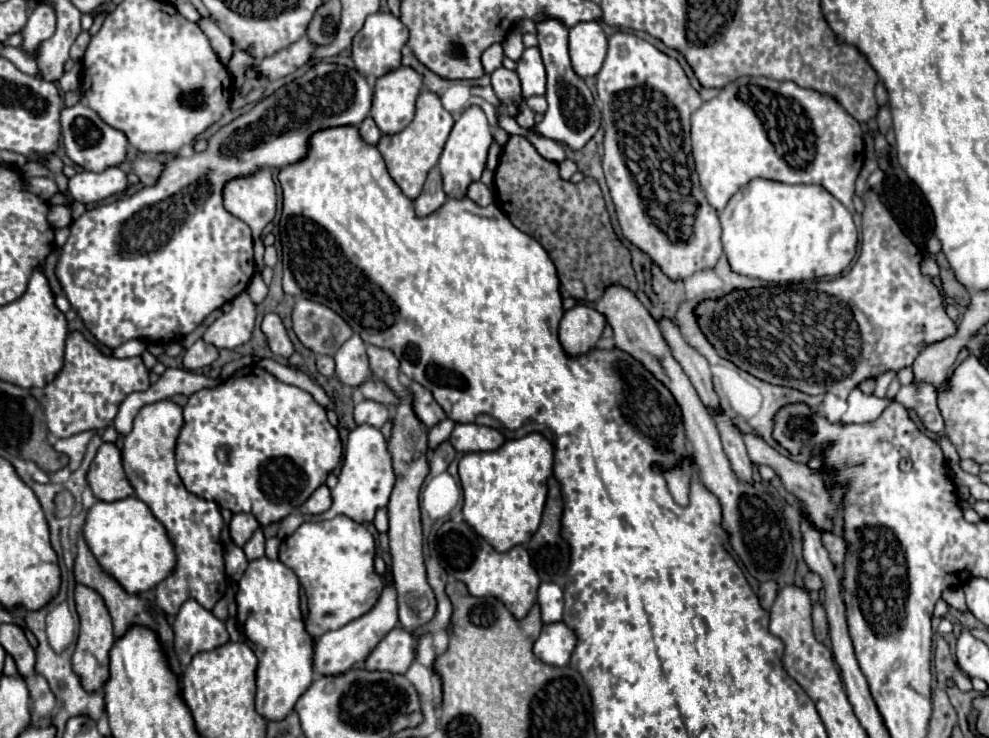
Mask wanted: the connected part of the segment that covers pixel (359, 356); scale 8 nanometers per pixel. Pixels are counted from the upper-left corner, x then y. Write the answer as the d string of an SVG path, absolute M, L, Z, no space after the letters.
M358 334L342 344L342 348L334 356L336 360L336 376L348 386L360 386L368 376L372 376L366 356L366 344Z

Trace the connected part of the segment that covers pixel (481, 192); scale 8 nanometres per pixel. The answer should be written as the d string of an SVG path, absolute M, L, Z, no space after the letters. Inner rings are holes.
M474 182L468 188L468 198L474 200L478 206L488 206L494 200L494 194L490 192L488 186L484 186L482 182Z

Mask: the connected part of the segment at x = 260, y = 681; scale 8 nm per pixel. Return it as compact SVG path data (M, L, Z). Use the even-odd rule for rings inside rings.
M256 558L250 560L244 576L238 582L238 622L246 638L254 644L258 656L256 674L256 712L266 722L280 722L292 710L296 700L310 688L314 680L312 652L314 638L306 632L300 610L300 582L296 574L278 560Z

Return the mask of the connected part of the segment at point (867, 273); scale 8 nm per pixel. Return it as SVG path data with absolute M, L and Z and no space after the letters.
M868 188L862 200L862 250L848 274L824 282L732 290L720 298L702 300L694 308L700 330L716 348L718 356L768 384L796 388L806 394L832 392L846 400L850 390L864 378L878 378L886 370L898 372L912 366L924 346L956 332L956 324L944 312L940 290L932 284L930 276L922 276L920 272L920 250L900 230L892 214L880 202L876 190Z

